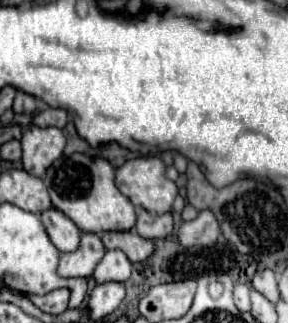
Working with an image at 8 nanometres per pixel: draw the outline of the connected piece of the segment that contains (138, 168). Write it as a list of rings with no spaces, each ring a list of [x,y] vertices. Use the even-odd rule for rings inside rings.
[[[137,157],[115,171],[119,191],[135,207],[163,215],[173,209],[177,185],[165,177],[165,163],[159,157]]]

